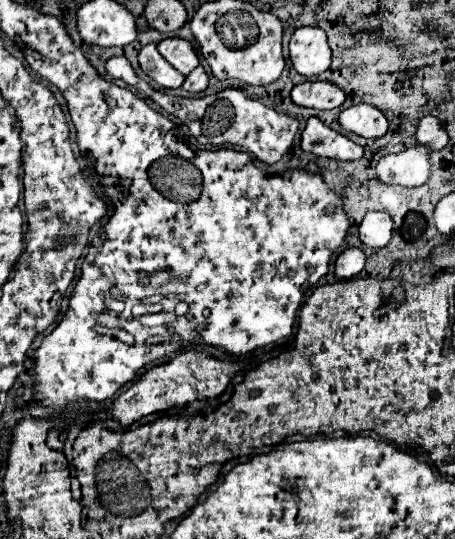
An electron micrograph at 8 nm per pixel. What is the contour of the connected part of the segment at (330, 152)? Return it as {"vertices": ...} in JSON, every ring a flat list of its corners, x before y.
{"vertices":[[320,118,308,120,302,132,302,150,336,160,358,160,364,154,364,148,360,144,354,144,346,136,338,134]]}

